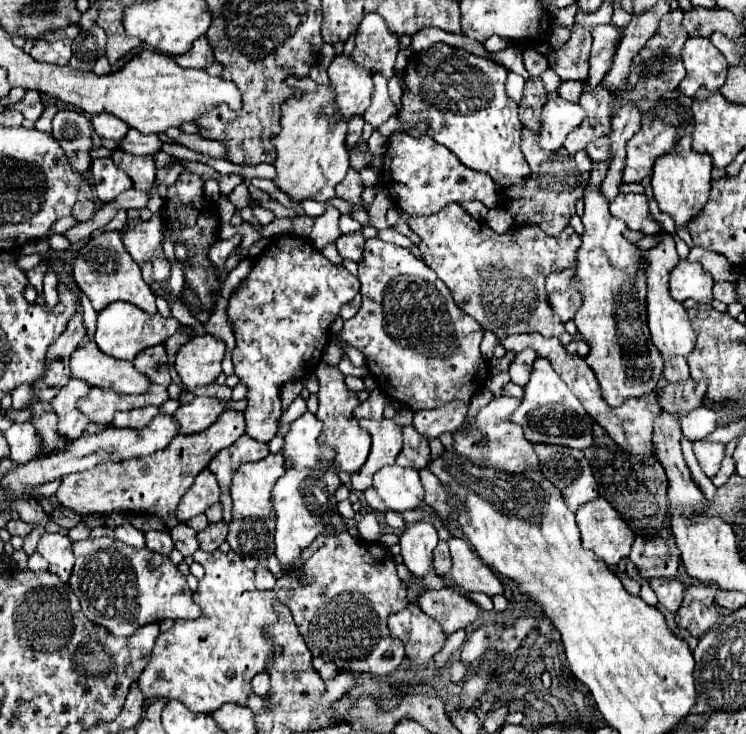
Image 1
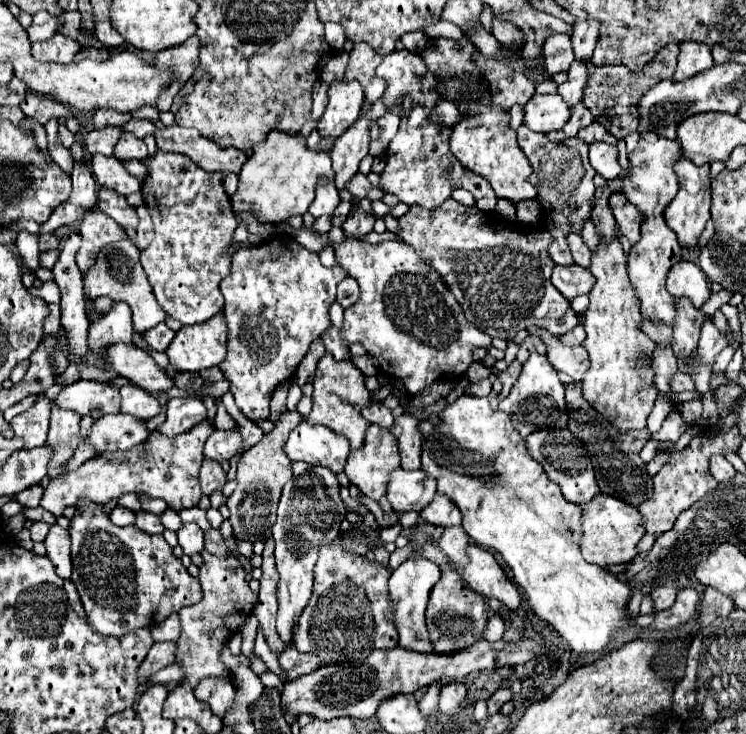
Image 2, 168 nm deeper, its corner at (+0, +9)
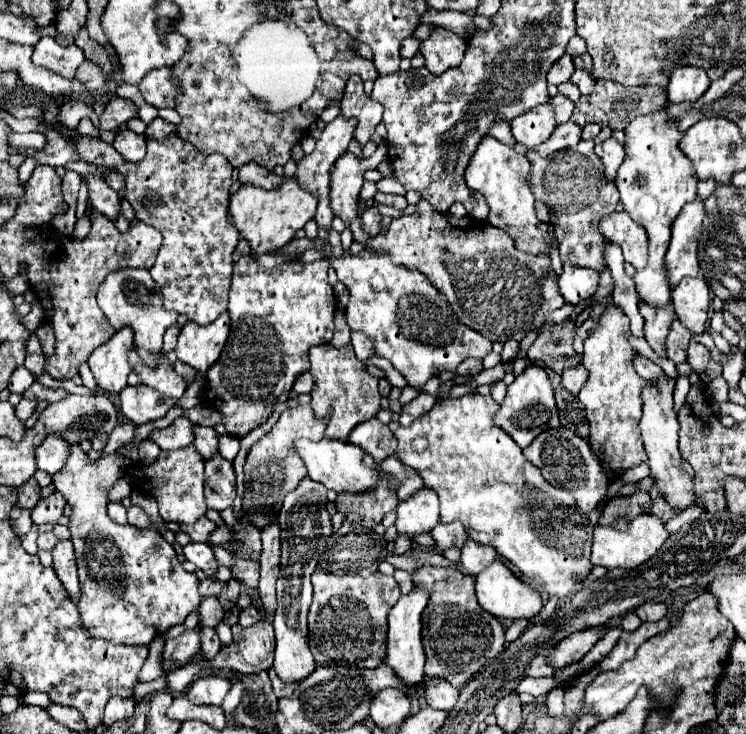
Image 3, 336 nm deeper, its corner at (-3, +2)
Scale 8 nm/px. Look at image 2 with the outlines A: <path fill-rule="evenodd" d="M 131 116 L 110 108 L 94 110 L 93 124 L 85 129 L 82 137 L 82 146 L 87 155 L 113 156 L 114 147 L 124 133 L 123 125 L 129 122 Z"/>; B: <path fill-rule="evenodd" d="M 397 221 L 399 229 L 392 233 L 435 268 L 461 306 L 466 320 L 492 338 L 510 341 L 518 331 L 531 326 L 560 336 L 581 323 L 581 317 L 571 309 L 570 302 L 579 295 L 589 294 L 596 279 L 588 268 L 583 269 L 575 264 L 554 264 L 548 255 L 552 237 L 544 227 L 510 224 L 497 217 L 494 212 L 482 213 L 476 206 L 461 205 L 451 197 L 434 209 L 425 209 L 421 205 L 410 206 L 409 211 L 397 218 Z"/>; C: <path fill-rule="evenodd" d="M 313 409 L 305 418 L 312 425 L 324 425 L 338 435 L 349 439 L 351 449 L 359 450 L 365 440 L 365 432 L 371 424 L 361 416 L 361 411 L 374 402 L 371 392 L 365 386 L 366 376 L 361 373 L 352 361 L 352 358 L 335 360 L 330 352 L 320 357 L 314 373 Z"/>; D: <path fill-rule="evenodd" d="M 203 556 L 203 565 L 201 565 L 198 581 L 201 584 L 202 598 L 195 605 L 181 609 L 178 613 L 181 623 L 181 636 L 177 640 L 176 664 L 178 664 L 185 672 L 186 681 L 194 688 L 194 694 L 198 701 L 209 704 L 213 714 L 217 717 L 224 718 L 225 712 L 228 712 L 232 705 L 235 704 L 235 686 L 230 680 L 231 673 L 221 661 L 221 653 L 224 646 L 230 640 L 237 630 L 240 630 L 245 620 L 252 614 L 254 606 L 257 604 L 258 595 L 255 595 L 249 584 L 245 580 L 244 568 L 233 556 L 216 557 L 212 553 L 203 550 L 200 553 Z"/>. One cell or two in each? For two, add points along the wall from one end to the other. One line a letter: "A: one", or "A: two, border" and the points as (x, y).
A: two, border (91, 127), (118, 126), (122, 128)
B: two, border (554, 264), (550, 282), (569, 302)
C: one
D: two, border (228, 677), (207, 676), (201, 679), (195, 685), (195, 688)

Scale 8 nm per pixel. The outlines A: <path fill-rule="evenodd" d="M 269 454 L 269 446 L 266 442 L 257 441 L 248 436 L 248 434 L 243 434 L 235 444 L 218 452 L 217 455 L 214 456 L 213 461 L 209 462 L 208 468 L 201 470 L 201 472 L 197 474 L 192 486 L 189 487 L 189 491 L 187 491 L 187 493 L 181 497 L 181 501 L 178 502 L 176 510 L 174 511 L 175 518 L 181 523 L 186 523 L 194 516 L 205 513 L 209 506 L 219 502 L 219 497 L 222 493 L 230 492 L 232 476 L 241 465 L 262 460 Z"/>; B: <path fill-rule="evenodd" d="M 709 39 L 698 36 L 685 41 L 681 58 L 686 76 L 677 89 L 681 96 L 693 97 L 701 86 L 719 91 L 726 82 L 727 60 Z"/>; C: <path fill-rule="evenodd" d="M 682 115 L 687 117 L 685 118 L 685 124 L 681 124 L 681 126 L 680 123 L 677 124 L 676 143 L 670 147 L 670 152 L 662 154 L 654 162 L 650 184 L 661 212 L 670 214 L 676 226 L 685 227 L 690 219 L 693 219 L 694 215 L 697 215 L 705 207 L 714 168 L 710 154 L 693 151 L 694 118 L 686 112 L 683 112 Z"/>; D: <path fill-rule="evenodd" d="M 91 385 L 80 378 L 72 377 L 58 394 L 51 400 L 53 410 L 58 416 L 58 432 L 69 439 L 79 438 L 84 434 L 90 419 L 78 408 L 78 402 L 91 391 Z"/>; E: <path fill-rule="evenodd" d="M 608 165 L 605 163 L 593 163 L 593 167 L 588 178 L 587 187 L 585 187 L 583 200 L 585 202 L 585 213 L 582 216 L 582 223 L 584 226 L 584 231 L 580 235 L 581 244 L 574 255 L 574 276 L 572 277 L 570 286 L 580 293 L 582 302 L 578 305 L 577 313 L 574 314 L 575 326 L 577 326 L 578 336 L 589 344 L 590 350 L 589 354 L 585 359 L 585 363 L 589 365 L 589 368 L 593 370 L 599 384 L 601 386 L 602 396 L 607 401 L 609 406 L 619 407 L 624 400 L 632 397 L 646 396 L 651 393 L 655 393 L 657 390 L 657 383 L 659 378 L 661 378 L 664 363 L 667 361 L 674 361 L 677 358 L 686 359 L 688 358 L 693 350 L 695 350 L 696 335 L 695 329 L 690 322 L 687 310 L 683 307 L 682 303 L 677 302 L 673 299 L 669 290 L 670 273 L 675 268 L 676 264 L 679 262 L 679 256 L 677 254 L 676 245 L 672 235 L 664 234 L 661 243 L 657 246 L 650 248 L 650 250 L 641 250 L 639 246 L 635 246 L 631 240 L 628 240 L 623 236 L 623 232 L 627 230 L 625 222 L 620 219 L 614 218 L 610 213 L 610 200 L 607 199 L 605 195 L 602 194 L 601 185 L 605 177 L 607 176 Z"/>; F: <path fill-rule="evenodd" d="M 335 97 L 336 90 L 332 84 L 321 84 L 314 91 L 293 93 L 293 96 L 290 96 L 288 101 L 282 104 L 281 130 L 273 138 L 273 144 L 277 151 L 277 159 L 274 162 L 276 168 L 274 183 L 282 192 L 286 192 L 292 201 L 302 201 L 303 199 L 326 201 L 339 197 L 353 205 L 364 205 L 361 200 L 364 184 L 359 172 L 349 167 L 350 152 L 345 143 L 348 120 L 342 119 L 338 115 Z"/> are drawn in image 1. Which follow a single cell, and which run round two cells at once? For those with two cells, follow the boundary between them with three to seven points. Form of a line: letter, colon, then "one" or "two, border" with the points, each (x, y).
A: two, border (208, 468), (216, 480), (221, 493)
B: one
C: one
D: one
E: two, border (646, 250), (643, 255), (647, 283), (646, 324), (650, 339), (664, 362)
F: two, border (349, 167), (345, 176), (334, 188), (336, 196)

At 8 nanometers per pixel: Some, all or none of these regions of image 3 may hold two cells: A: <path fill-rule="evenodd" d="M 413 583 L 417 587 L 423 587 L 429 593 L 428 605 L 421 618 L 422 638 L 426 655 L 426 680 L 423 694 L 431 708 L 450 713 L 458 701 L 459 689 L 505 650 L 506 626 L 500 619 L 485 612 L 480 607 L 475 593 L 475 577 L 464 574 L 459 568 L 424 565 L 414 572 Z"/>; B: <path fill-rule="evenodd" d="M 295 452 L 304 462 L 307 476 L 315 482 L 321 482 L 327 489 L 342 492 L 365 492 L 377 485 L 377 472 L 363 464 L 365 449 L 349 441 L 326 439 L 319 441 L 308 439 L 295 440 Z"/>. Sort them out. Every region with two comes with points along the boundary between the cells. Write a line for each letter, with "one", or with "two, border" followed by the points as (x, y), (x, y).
A: two, border (426, 678), (429, 676), (443, 677), (458, 689)
B: one

